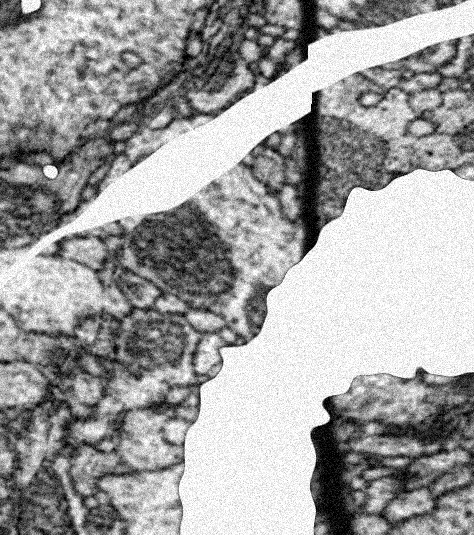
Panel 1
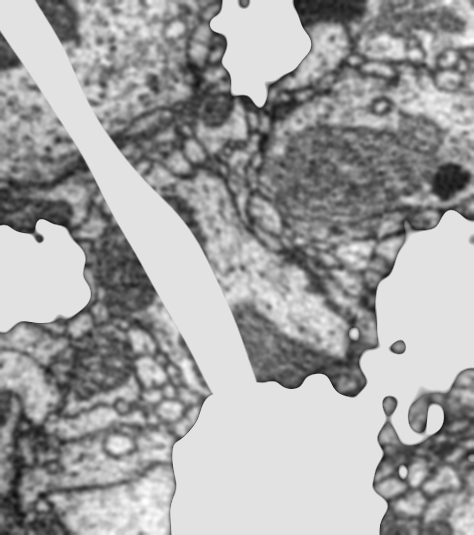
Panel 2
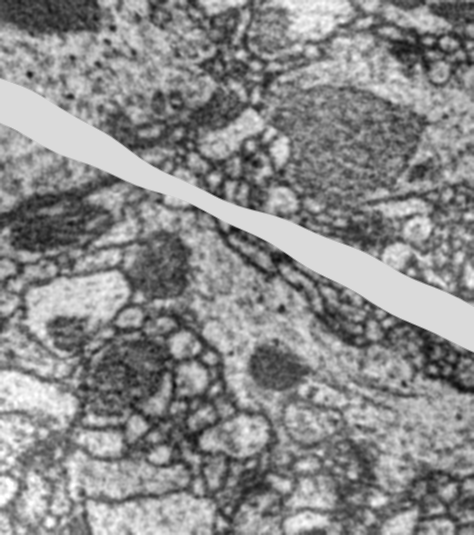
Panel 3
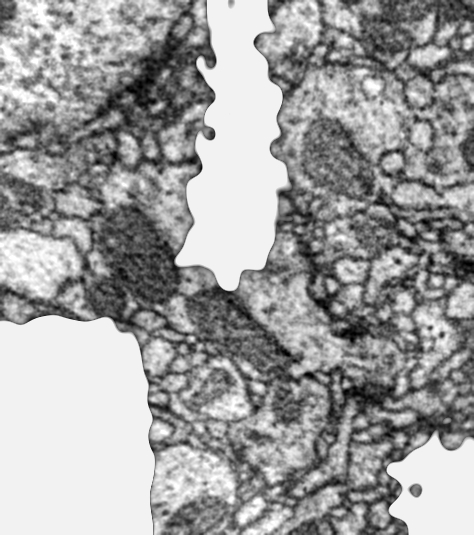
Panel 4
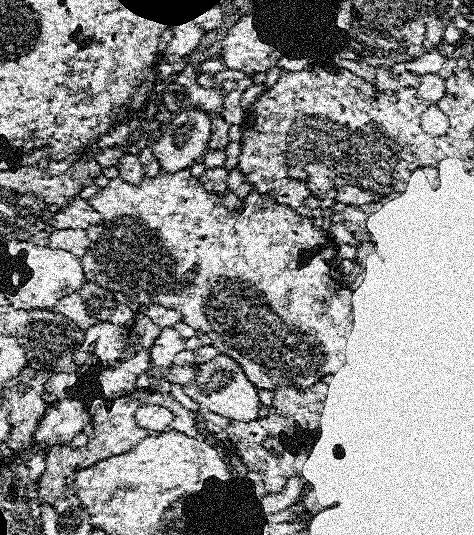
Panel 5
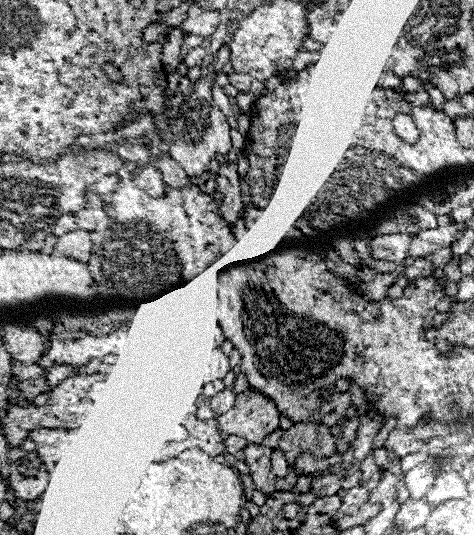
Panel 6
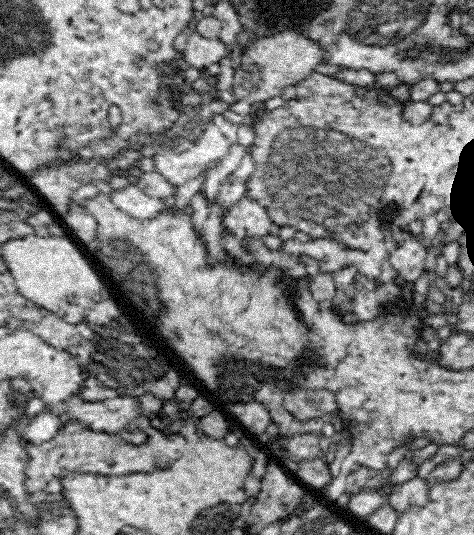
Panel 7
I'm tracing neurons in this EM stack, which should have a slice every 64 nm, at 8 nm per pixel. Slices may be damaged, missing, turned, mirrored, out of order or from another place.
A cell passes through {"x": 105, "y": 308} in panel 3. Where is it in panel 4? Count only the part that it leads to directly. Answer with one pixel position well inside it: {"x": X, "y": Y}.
{"x": 35, "y": 267}

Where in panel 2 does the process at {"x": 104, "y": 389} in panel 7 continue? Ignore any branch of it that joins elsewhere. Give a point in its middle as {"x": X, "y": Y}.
{"x": 105, "y": 366}

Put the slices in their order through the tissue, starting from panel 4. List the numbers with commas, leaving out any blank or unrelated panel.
4, 5, 1, 6, 2, 7, 3

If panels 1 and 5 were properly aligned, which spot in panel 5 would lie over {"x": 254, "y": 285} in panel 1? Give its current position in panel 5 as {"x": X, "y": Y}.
{"x": 218, "y": 283}

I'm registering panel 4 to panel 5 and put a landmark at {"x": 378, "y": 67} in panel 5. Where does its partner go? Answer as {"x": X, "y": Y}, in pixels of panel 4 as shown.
{"x": 395, "y": 61}

